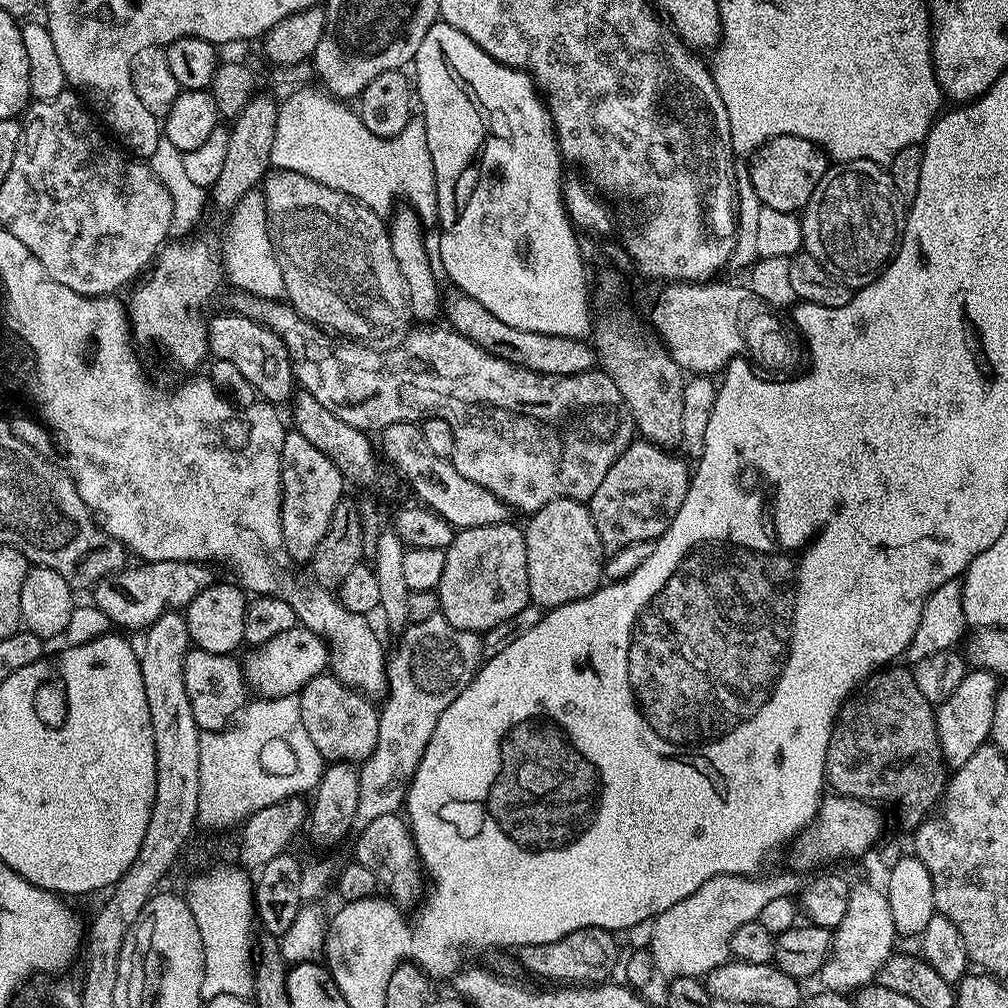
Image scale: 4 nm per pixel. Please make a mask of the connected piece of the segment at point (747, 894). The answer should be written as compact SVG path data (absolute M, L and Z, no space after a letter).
M794 870L787 871L768 878L715 875L689 898L660 912L650 926L648 953L653 969L668 980L674 977L702 978L718 965L727 963L731 955L732 936L739 926L759 919L763 907L771 899L793 897L803 891L805 877Z

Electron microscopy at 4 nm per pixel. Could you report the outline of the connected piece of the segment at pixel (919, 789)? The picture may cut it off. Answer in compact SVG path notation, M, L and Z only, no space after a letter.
M885 666L872 673L851 696L845 700L840 712L836 716L836 724L832 727L830 734L830 746L826 750L826 766L824 767L824 778L827 787L831 789L835 795L849 796L855 800L865 800L867 804L875 804L877 806L885 806L884 804L893 804L900 811L900 820L908 827L908 830L915 829L916 825L922 821L939 805L943 795L946 783L946 761L942 750L940 749L940 739L938 738L938 730L936 729L936 713L934 706L922 694L922 690L918 690L918 682L914 682L911 671L906 667L896 668L900 666Z

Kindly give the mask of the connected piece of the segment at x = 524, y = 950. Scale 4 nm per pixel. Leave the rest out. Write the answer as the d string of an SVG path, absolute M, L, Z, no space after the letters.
M583 928L566 934L558 942L545 944L522 944L514 955L528 972L542 976L546 982L563 982L568 986L595 986L607 981L616 968L616 940L605 928Z

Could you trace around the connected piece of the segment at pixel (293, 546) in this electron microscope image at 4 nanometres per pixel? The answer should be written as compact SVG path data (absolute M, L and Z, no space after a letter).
M304 450L300 456L300 472L281 471L280 517L284 545L294 562L311 561L318 542L326 534L334 518L334 506L345 499L346 481L344 475L326 458L326 454L315 450Z

